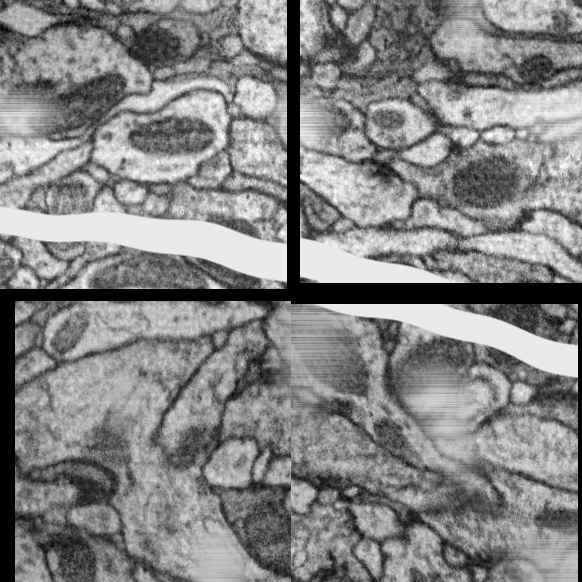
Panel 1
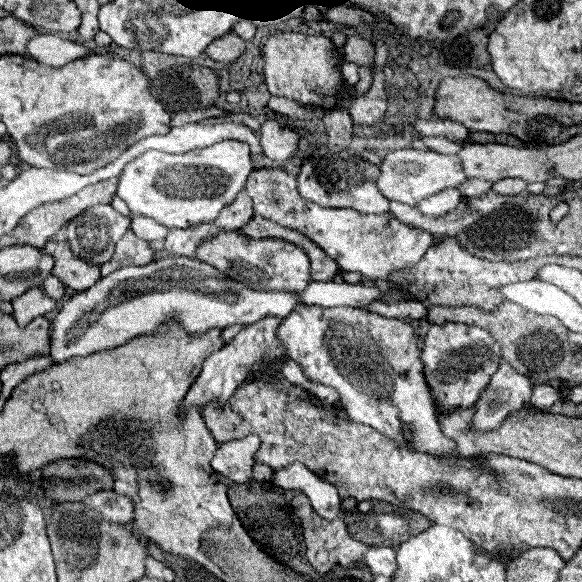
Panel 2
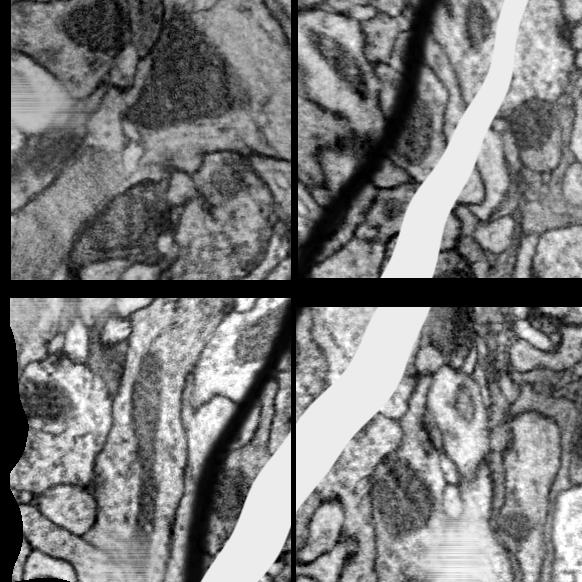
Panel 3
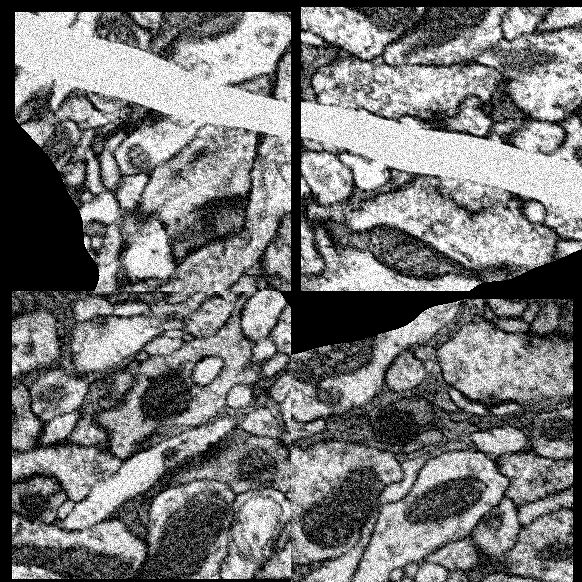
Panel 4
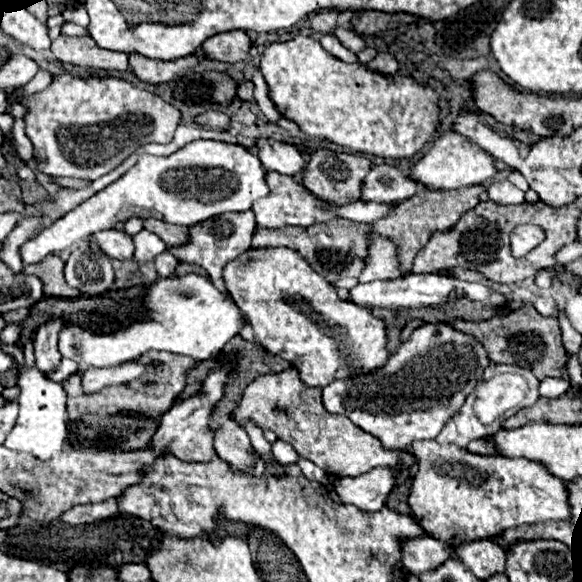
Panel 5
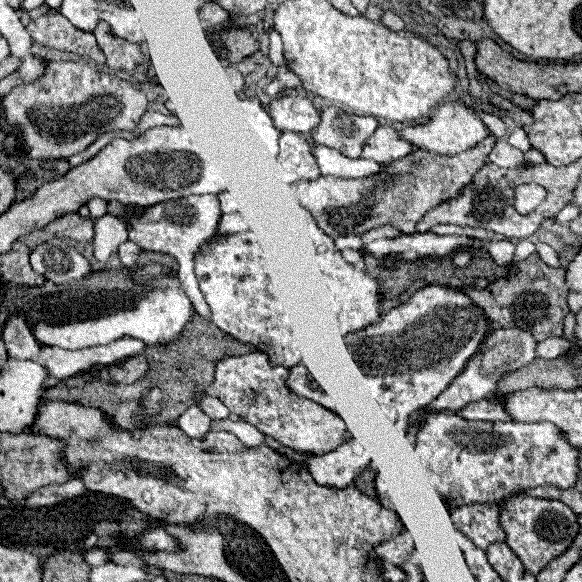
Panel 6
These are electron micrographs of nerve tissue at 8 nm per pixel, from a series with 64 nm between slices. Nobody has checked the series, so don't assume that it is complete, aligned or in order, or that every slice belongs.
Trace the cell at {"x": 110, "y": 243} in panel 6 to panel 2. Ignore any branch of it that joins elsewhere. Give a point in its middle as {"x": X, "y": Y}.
{"x": 146, "y": 228}

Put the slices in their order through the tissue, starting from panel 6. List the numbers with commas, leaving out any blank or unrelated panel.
6, 5, 4, 1, 2, 3

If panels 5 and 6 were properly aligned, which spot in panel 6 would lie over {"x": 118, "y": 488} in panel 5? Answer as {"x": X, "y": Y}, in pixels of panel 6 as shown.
{"x": 89, "y": 468}

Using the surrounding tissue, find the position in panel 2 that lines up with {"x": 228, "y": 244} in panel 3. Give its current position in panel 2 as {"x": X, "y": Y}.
{"x": 286, "y": 421}

